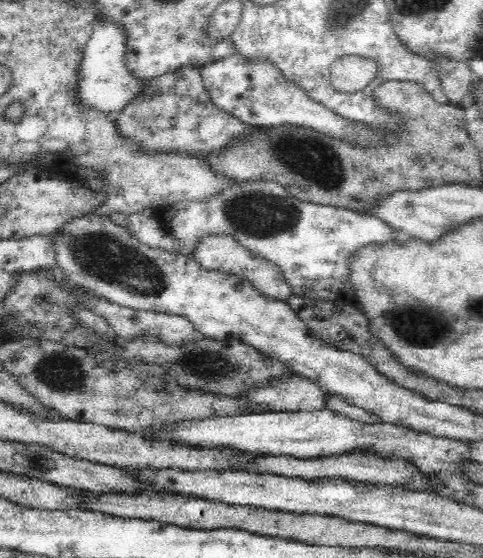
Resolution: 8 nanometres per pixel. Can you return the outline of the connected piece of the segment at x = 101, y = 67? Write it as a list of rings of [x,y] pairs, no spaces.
[[[97,19],[93,23],[93,30],[82,50],[77,72],[75,73],[75,96],[79,107],[95,109],[113,117],[128,105],[131,99],[142,93],[142,83],[139,82],[125,67],[125,35],[124,32],[112,24]]]

